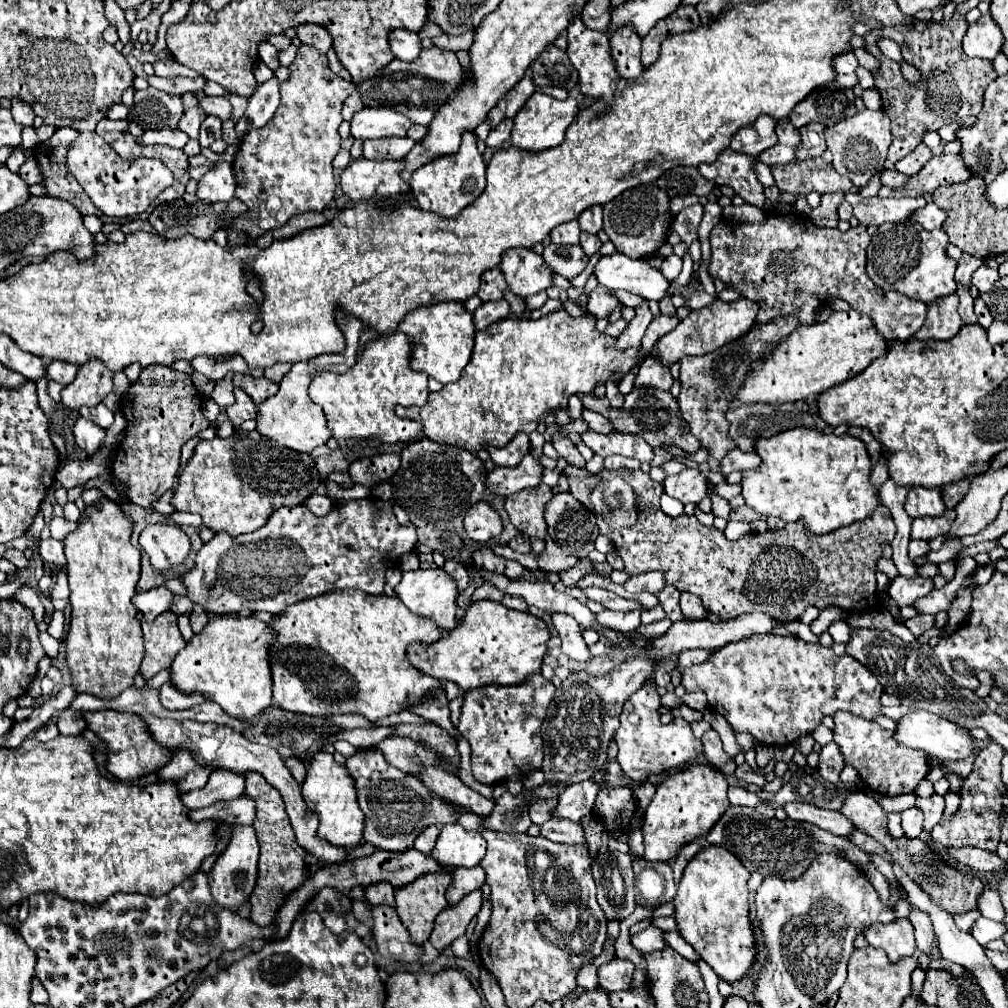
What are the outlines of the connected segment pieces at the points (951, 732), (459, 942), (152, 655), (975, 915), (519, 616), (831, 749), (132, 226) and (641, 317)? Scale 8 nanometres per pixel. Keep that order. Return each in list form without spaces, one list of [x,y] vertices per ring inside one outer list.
[[[913,711],[913,713],[905,715],[899,721],[895,737],[899,743],[909,745],[913,749],[923,749],[941,761],[945,761],[945,759],[967,759],[973,753],[975,755],[979,753],[975,749],[975,737],[969,733],[969,729],[963,729],[959,723],[953,723],[953,721],[943,719],[943,717],[929,713],[929,711]]]
[[[457,937],[453,943],[451,943],[451,951],[457,955],[457,957],[469,957],[469,941],[467,937]]]
[[[173,611],[161,613],[155,621],[141,621],[145,637],[145,659],[141,673],[145,679],[151,679],[161,669],[171,667],[179,649],[185,647],[185,639],[177,627],[177,615]]]
[[[975,909],[975,911],[969,911],[969,913],[957,915],[957,917],[955,917],[955,923],[957,923],[957,927],[959,927],[961,931],[965,931],[965,933],[971,933],[971,929],[973,929],[973,923],[975,923],[979,917],[981,917],[981,913]]]
[[[477,601],[467,607],[461,623],[447,639],[433,645],[411,645],[407,649],[411,665],[435,679],[455,681],[461,691],[483,685],[519,685],[529,675],[541,673],[551,633],[547,625],[531,613],[513,611],[497,601]]]
[[[835,741],[827,743],[821,753],[819,753],[819,773],[823,779],[831,781],[831,783],[839,783],[839,775],[843,771],[845,763],[843,763],[843,755],[839,745],[835,745]]]
[[[133,219],[133,221],[127,221],[121,225],[121,231],[125,235],[129,233],[135,233],[135,231],[147,231],[147,233],[155,233],[155,227],[149,223],[149,221],[143,221],[143,219]]]
[[[639,305],[635,311],[637,311],[637,315],[627,323],[625,331],[615,339],[617,349],[627,349],[627,347],[639,347],[641,345],[641,339],[643,339],[647,327],[649,327],[653,315],[651,315],[647,305]]]

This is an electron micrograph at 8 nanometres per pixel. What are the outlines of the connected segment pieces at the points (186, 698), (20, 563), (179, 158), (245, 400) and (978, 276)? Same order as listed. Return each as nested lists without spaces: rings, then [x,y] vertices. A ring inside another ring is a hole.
[[[165,683],[161,689],[159,689],[159,697],[161,697],[161,703],[163,707],[167,709],[189,709],[191,705],[199,705],[203,701],[207,701],[201,693],[179,693],[179,689],[175,689],[175,685]]]
[[[9,549],[5,553],[5,559],[9,559],[17,569],[27,569],[27,565],[29,565],[27,557],[23,555],[23,551],[17,551],[17,549]]]
[[[153,145],[151,147],[151,155],[165,161],[165,165],[169,169],[173,169],[175,175],[175,183],[173,183],[173,199],[179,199],[185,193],[185,185],[189,181],[189,157],[179,151],[179,149],[171,149],[171,147],[161,147],[161,145]]]
[[[235,389],[235,403],[229,405],[225,411],[233,423],[233,427],[239,427],[243,421],[247,419],[255,419],[255,409],[257,405],[251,401],[251,397],[247,397],[247,393],[243,393],[243,389]]]
[[[985,263],[973,273],[973,285],[979,289],[979,293],[985,293],[985,291],[989,291],[991,289],[991,285],[995,283],[999,279],[999,273],[997,273],[997,269],[991,269],[991,267],[987,267]]]

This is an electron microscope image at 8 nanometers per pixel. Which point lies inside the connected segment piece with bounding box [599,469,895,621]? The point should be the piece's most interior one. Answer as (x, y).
(782, 572)

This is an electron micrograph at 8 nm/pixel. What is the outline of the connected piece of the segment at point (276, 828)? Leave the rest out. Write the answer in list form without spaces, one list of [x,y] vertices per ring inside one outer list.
[[[247,771],[245,773],[245,793],[255,797],[255,803],[257,803],[257,815],[255,815],[253,827],[257,831],[257,839],[259,839],[259,847],[261,847],[257,887],[251,895],[251,919],[259,927],[267,927],[273,923],[273,917],[279,911],[279,907],[283,905],[285,897],[307,879],[307,861],[305,861],[307,851],[303,851],[297,845],[295,833],[293,833],[289,817],[285,813],[283,797],[275,787],[267,785],[267,781],[263,777],[259,777],[259,773]]]

